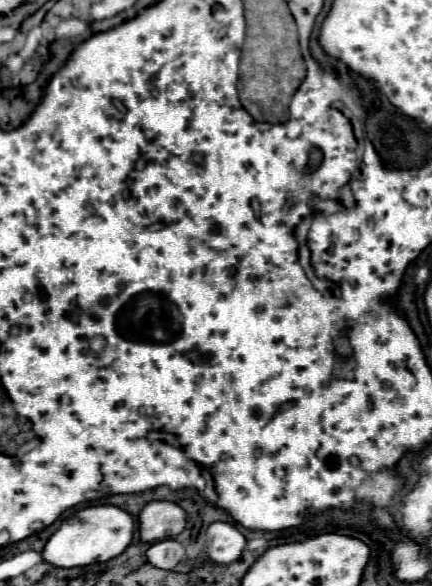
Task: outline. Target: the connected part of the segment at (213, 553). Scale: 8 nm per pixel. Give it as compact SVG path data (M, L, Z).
M214 523L206 531L204 557L218 565L228 565L240 559L246 539L232 523Z

